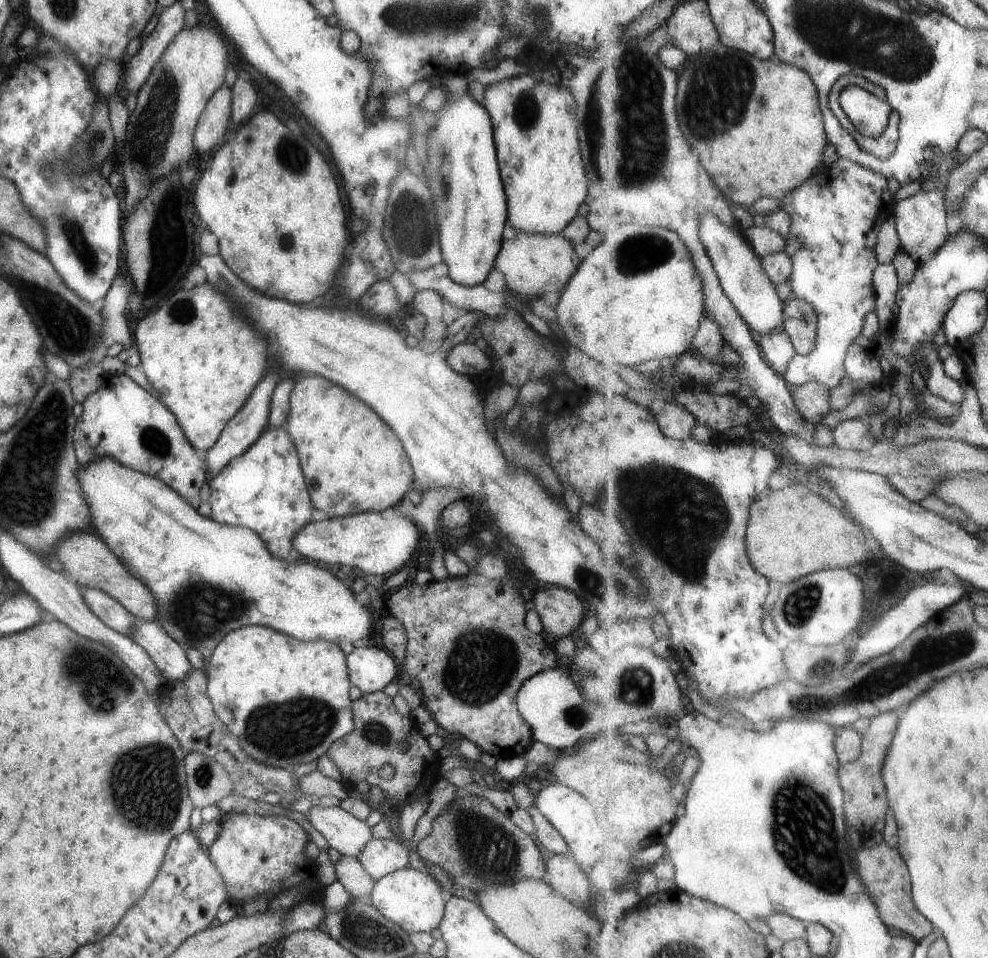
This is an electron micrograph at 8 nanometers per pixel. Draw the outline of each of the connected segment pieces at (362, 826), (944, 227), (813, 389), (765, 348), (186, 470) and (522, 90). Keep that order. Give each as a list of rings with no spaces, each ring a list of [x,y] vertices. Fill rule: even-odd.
[[[313,806],[304,816],[327,841],[328,847],[342,856],[359,858],[363,848],[373,839],[371,828],[364,821],[357,820],[339,806]]]
[[[939,188],[933,192],[923,190],[914,196],[898,201],[894,217],[898,220],[897,230],[903,250],[918,265],[931,262],[931,258],[936,256],[951,236],[948,227],[947,188]]]
[[[810,383],[791,389],[799,414],[813,426],[819,425],[831,412],[830,392],[821,384]]]
[[[784,329],[777,330],[773,334],[758,337],[758,344],[770,366],[781,376],[787,375],[791,360],[797,355],[789,334]]]
[[[105,374],[101,385],[89,394],[82,403],[83,412],[76,420],[73,432],[73,446],[79,464],[89,464],[95,458],[109,458],[119,466],[125,466],[135,472],[147,472],[147,476],[159,478],[167,488],[181,496],[193,510],[200,504],[199,490],[205,483],[206,466],[204,457],[199,456],[193,446],[185,440],[175,418],[157,398],[151,396],[128,378],[125,374]]]
[[[528,73],[486,86],[482,106],[491,120],[501,185],[507,198],[506,220],[516,233],[561,233],[571,218],[582,211],[587,196],[587,176],[580,158],[575,106],[570,92],[560,86],[549,86]]]

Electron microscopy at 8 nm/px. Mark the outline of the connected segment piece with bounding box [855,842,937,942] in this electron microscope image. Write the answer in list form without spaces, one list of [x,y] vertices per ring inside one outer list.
[[[883,842],[872,848],[861,846],[855,854],[859,876],[867,884],[871,898],[875,898],[875,902],[878,903],[879,914],[882,915],[883,922],[887,926],[914,937],[917,942],[929,936],[931,932],[937,931],[936,927],[914,904],[909,868],[897,850],[893,850]]]

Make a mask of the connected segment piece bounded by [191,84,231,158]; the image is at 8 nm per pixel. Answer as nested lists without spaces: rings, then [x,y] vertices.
[[[223,84],[219,86],[207,100],[203,110],[199,112],[191,146],[197,158],[213,150],[219,136],[226,136],[229,130],[229,102],[231,102],[230,89]]]

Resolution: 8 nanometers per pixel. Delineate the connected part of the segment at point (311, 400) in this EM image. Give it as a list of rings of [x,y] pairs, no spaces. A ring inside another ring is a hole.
[[[309,374],[293,384],[283,430],[295,448],[311,508],[322,511],[328,517],[355,516],[363,512],[381,514],[389,511],[413,487],[414,475],[395,432],[385,426],[377,414],[367,408],[367,404],[317,374]]]

